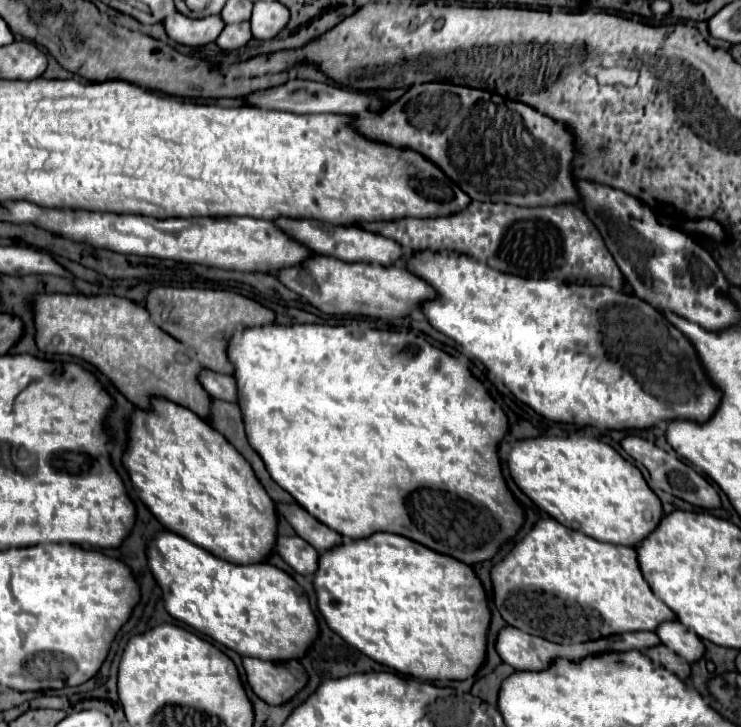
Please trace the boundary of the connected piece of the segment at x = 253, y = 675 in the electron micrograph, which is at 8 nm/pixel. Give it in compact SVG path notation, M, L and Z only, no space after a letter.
M242 658L246 678L256 696L264 702L280 704L292 698L308 680L302 664L298 660L270 662L260 658Z

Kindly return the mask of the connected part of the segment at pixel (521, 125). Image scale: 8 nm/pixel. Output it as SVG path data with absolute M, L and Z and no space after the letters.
M414 84L402 98L392 102L380 114L356 116L360 134L380 138L394 146L408 146L436 162L472 200L480 202L506 202L516 206L552 206L562 202L578 202L578 190L572 178L572 160L576 158L572 134L552 118L538 110L490 94L486 90L454 86L454 84Z

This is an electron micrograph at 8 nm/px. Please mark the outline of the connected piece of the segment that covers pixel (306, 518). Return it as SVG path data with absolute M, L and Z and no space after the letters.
M276 502L276 510L278 510L280 516L286 518L286 522L294 528L294 532L302 540L306 540L310 546L314 546L316 550L328 550L328 548L332 548L334 544L338 544L342 540L340 534L336 534L334 530L330 530L328 526L324 526L322 522L312 518L298 504Z

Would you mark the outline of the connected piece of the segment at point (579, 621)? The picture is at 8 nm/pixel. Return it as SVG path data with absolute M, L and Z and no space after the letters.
M554 518L538 520L490 570L494 606L514 628L558 644L598 640L610 634L656 630L674 612L660 602L636 564L636 552L570 530Z

